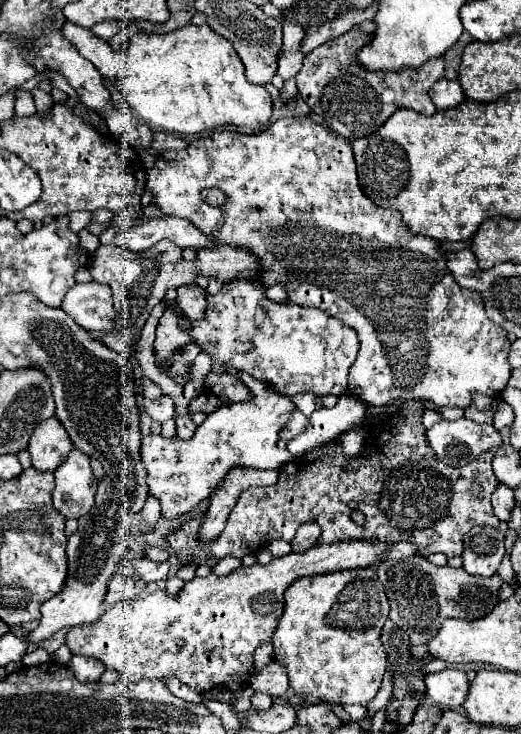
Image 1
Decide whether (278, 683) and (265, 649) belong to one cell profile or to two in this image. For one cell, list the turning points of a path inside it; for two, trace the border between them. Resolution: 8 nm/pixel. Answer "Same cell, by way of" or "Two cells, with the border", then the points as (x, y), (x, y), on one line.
Two cells, with the border (252, 676), (256, 676), (256, 674), (259, 674), (268, 664), (270, 664), (270, 662), (273, 662), (273, 659), (275, 659)

